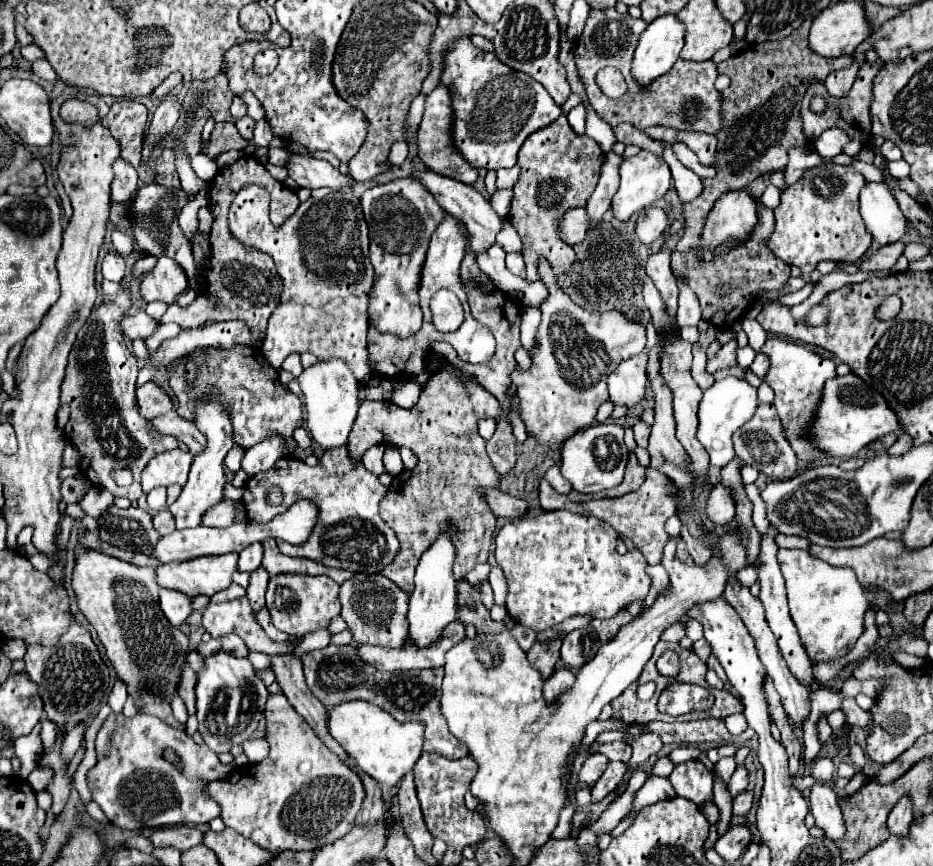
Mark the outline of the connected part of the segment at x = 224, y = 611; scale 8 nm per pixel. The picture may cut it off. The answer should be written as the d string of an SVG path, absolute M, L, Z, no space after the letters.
M246 597L228 603L208 605L202 617L202 625L212 637L226 635L226 633L240 635L250 651L260 651L268 655L292 651L286 643L276 643L264 633L264 629L256 623L254 611Z

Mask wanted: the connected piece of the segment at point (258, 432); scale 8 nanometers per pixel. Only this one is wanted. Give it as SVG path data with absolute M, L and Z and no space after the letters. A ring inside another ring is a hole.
M234 345L232 349L202 347L200 351L200 355L190 353L188 357L182 357L182 361L177 361L169 379L169 386L179 401L178 414L186 419L192 419L190 401L196 395L202 395L202 391L214 391L216 397L232 413L236 445L240 445L242 449L250 449L266 437L278 433L288 441L290 455L290 451L296 445L296 441L292 439L292 431L303 424L303 404L296 399L294 393L284 389L284 385L278 381L276 369L270 367L262 351L248 345ZM190 359L198 365L198 377L192 383L186 381L186 363Z

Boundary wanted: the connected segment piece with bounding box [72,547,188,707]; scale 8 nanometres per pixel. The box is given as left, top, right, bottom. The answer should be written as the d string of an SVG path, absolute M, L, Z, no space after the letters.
M76 547L76 567L72 575L72 589L78 597L78 607L82 615L96 629L102 645L106 647L106 655L110 663L114 665L118 677L126 681L128 693L134 695L138 707L140 707L140 699L138 699L140 685L178 683L180 665L184 663L184 657L188 653L188 637L166 621L158 605L160 585L156 583L156 571L152 567L136 567L136 565L124 563L120 559L114 559L96 551L84 551L82 547Z

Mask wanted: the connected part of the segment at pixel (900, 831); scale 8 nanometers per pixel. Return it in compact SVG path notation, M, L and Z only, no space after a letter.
M902 797L888 815L888 829L892 835L908 835L912 821L912 803L908 797Z

